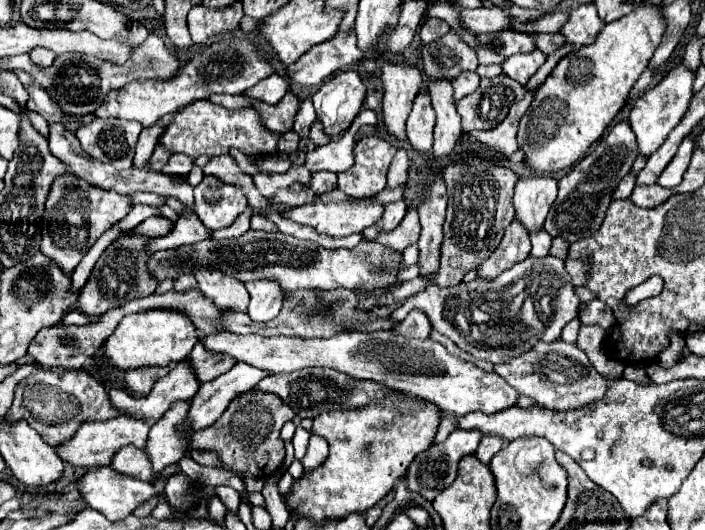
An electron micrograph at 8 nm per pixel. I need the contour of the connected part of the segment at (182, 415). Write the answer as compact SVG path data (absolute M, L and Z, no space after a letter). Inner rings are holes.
M188 402L176 404L176 408L172 408L172 412L168 412L168 416L164 416L164 420L158 420L150 428L148 444L144 450L148 452L152 466L156 468L158 474L166 466L178 462L184 456L186 442L176 428L180 422L186 420L186 412L188 412Z

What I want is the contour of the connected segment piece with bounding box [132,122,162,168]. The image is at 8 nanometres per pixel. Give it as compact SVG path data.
M156 122L156 124L152 124L140 132L140 140L136 144L136 156L134 156L132 168L146 168L148 166L150 156L156 148L160 136L162 136L162 124L160 122Z

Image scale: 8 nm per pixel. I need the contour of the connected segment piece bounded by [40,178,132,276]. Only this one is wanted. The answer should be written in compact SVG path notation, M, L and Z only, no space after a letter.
M60 178L56 184L52 184L52 192L46 200L44 210L44 236L40 244L40 252L56 262L56 266L70 276L72 270L78 266L78 262L84 258L84 254L94 246L94 242L110 230L114 224L118 224L132 206L132 194L116 194L108 190L100 190L96 186L90 186L82 178Z

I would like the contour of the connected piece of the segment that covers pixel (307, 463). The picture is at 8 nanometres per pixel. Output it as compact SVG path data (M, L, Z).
M312 434L310 444L308 444L308 452L302 458L304 470L312 470L312 468L320 466L326 460L326 456L328 456L328 442L326 442L326 438L322 438L318 434Z

